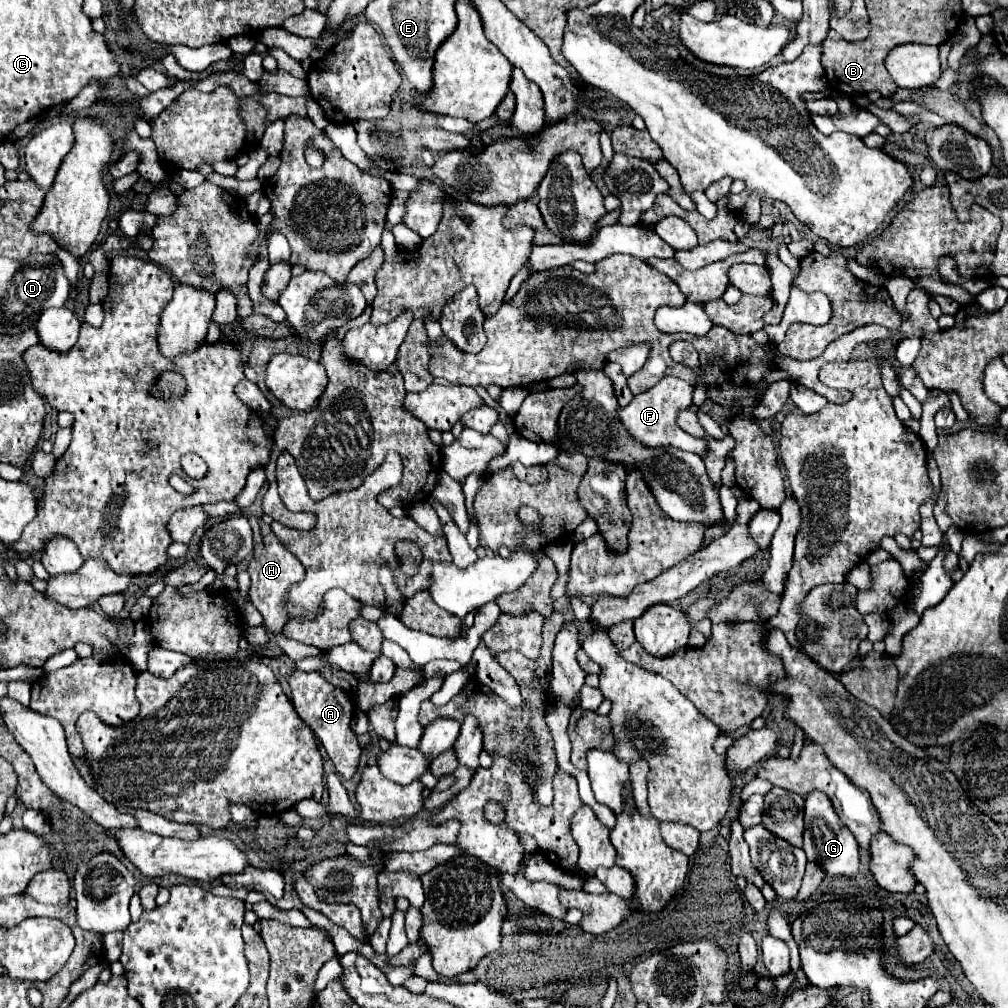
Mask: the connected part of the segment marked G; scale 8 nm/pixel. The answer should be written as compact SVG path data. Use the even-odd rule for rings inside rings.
M811 792L805 798L805 836L803 836L803 850L807 860L817 864L827 876L857 876L861 860L859 860L859 846L849 832L849 828L839 820L835 814L831 800L823 792Z

